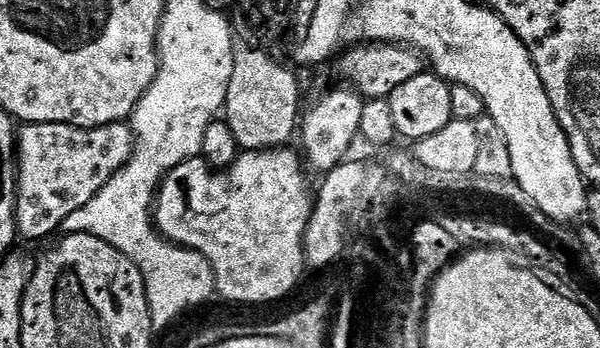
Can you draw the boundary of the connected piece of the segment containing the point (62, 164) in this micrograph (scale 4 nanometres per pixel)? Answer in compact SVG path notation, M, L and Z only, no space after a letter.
M127 122L109 127L71 127L57 123L29 123L18 131L18 194L16 230L28 239L44 239L59 232L70 213L78 213L132 160L134 136Z

